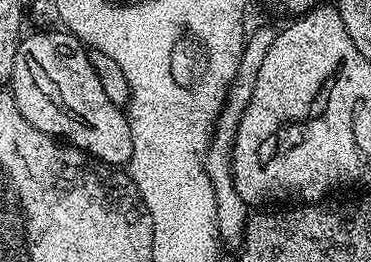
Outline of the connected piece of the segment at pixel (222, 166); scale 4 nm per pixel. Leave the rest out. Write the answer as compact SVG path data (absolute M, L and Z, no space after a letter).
M261 24L254 31L252 29L248 33L243 56L240 57L239 68L236 69L235 79L228 86L224 106L214 122L212 140L209 141L209 149L204 156L204 171L207 172L211 186L215 189L217 230L226 245L239 246L244 242L247 204L234 188L234 142L235 136L238 135L238 126L242 122L243 112L246 111L251 102L252 93L255 92L255 83L258 80L260 69L263 68L264 57L267 56L269 47L275 42L277 31L276 25Z

